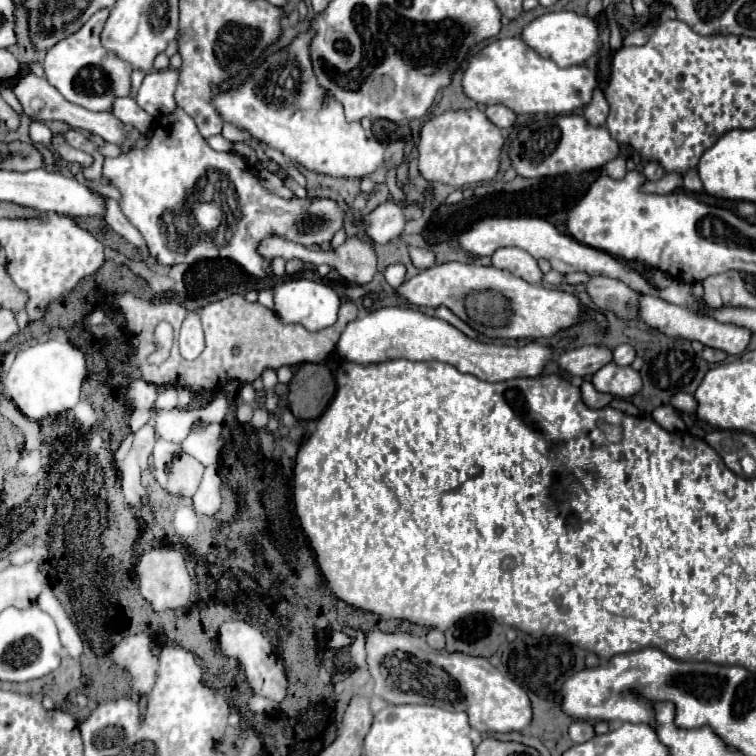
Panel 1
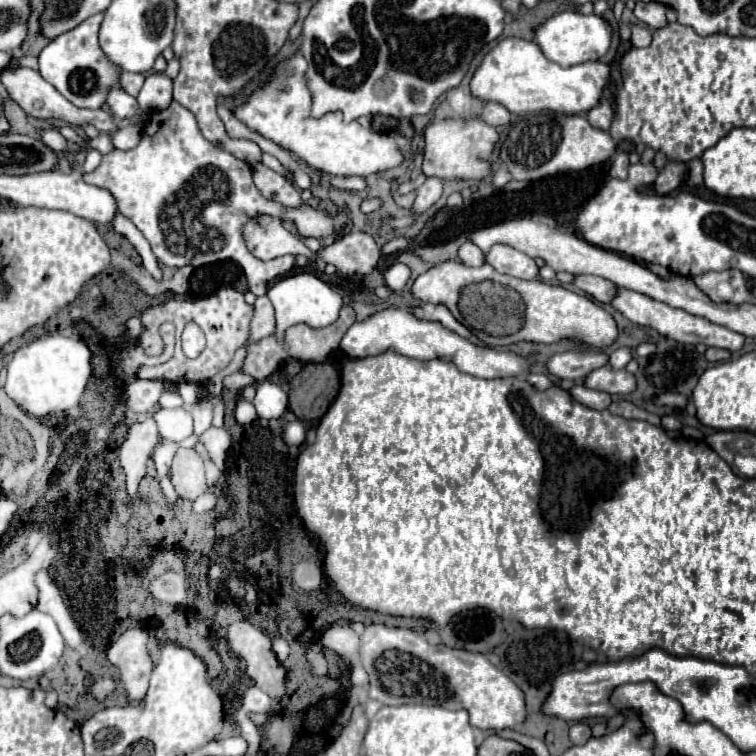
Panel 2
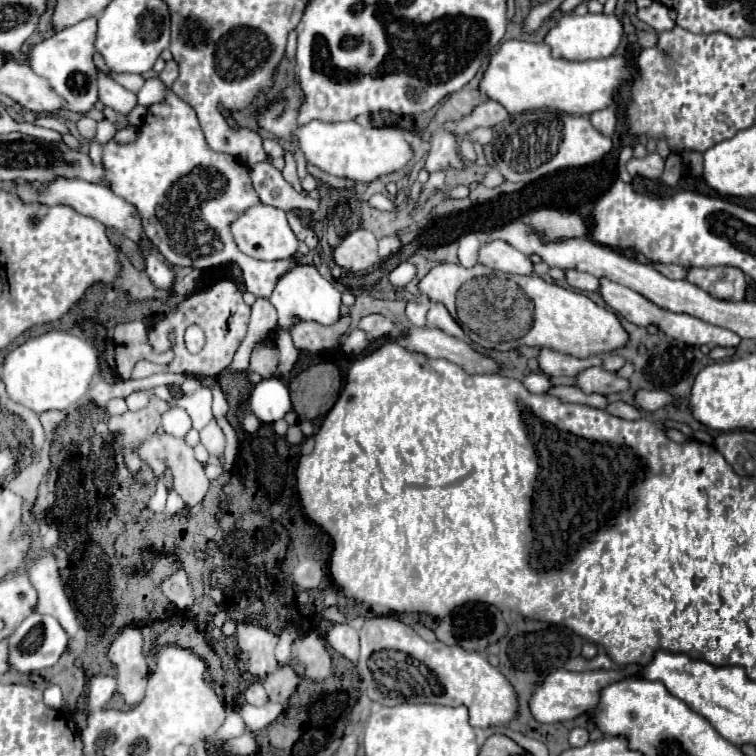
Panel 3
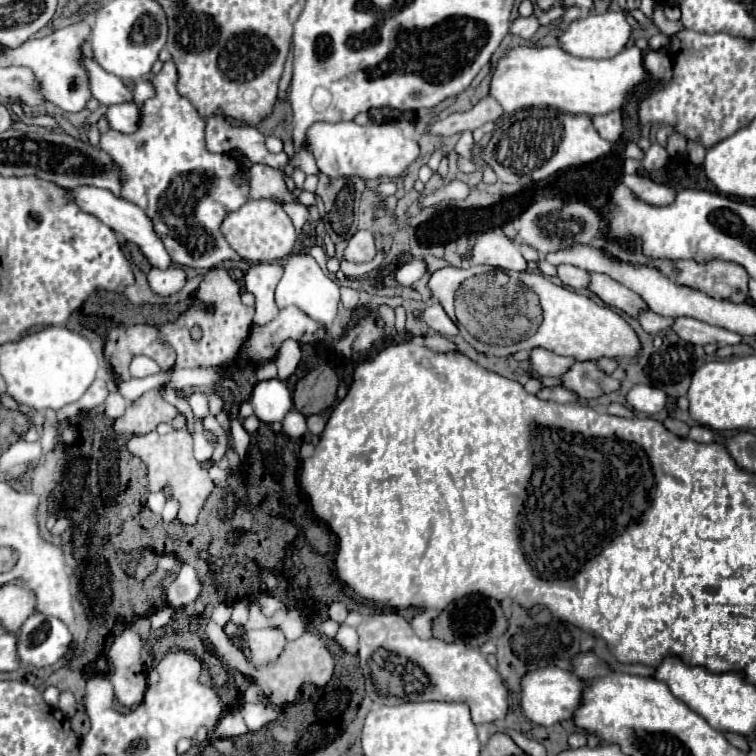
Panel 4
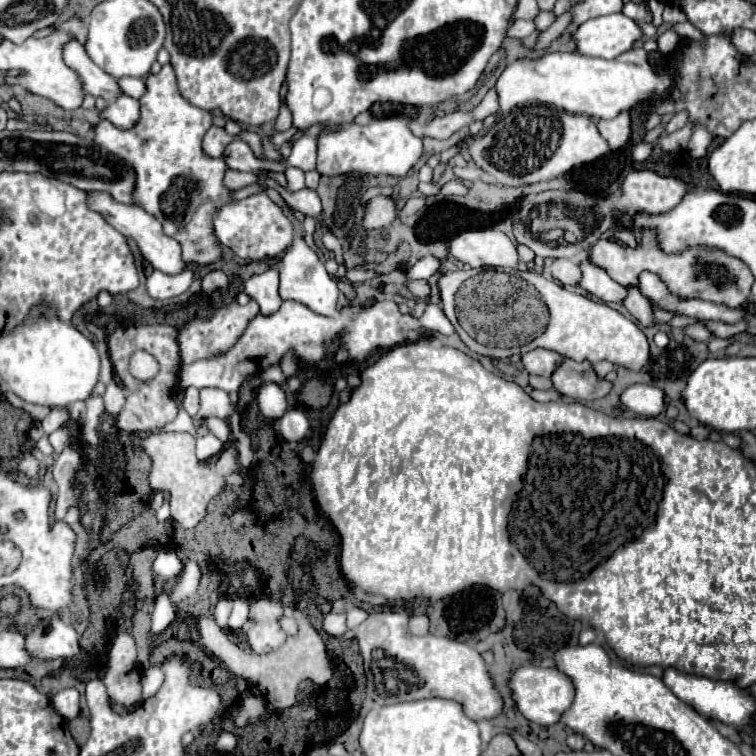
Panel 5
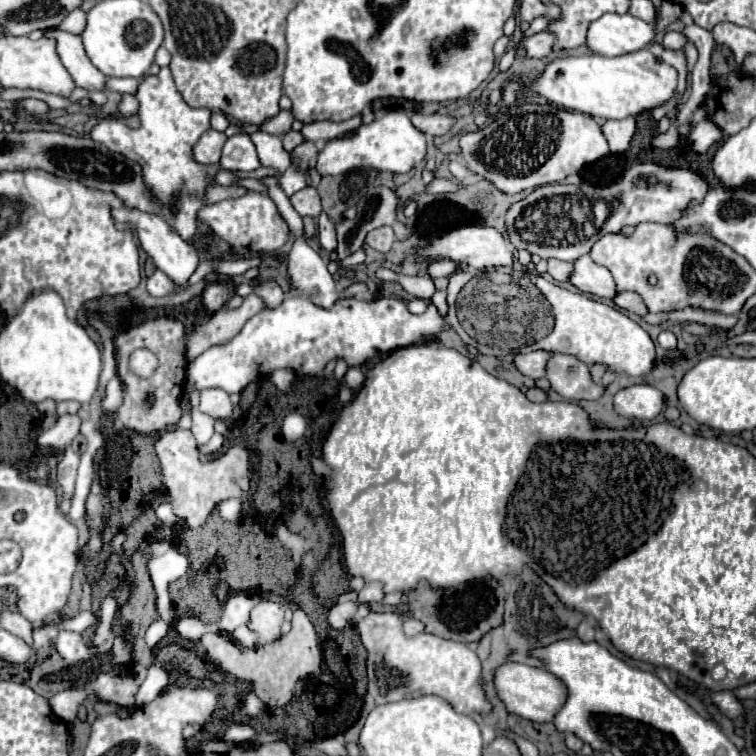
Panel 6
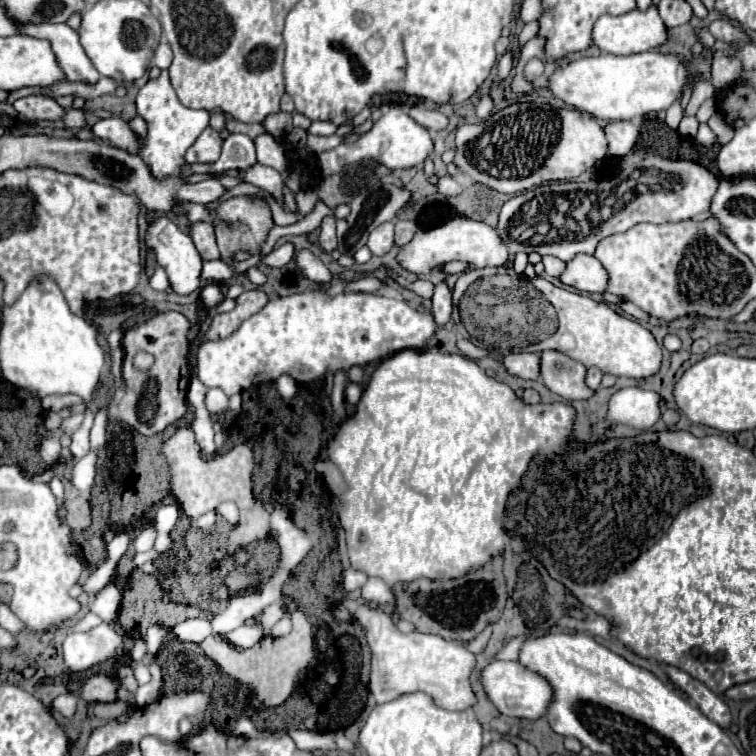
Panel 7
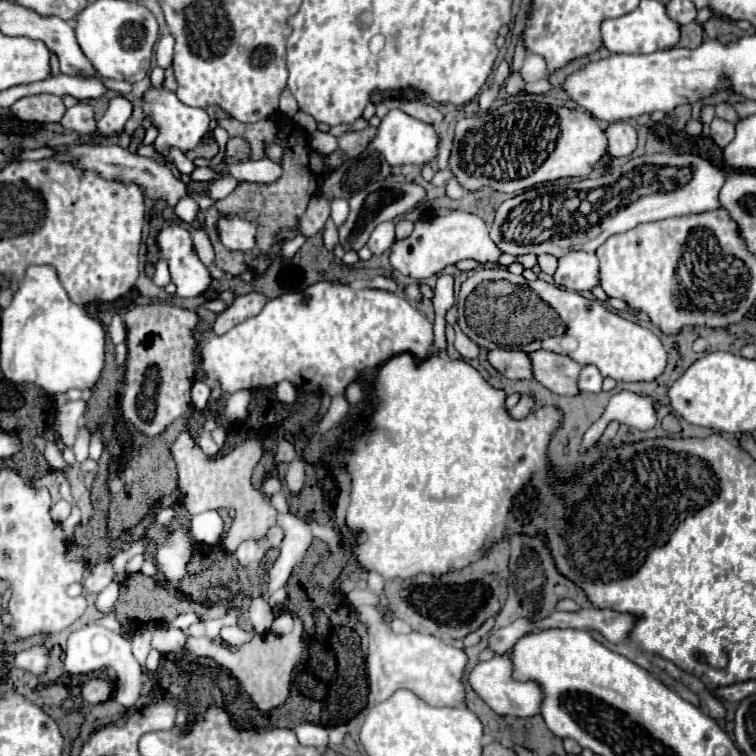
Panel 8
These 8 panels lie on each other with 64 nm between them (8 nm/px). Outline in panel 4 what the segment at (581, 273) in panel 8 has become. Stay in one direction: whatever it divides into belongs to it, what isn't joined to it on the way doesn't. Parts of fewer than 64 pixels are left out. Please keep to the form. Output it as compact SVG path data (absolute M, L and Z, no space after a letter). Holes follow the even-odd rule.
M590 274L590 284L588 288L608 306L614 306L614 308L620 308L624 310L626 314L630 316L638 316L640 310L648 308L644 304L644 300L632 292L630 288L622 286L620 282L614 282L612 278L606 278L606 274Z

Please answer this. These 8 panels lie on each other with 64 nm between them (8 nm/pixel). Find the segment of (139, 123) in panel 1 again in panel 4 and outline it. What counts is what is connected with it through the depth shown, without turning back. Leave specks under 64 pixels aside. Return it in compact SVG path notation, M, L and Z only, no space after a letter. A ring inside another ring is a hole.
M82 58L82 66L84 70L88 72L88 78L90 78L90 90L92 90L92 96L106 104L106 106L112 106L112 104L120 104L120 102L128 102L132 100L132 94L130 90L124 86L124 82L114 76L114 74L108 74L106 70L102 70L94 60L90 58Z

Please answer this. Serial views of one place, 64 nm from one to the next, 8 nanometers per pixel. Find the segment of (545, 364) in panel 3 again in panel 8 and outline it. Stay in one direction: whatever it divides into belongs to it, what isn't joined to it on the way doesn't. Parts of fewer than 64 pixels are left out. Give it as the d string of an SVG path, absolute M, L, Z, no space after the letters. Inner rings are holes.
M494 348L488 352L488 362L506 378L532 378L530 360L520 350Z

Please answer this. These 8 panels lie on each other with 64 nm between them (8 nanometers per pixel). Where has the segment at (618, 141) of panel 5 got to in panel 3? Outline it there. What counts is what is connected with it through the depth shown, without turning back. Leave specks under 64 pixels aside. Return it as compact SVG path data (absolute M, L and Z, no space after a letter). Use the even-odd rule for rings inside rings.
M606 108L606 110L600 110L600 112L594 112L592 116L590 116L590 120L592 120L592 126L598 130L598 132L602 132L604 136L612 136L614 132L616 132L616 110L614 108Z

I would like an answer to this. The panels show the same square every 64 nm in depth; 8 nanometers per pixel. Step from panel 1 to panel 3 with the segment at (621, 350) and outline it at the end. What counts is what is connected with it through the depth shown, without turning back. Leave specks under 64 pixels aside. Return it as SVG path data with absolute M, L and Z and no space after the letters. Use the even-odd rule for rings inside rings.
M608 354L608 356L602 358L602 368L608 370L608 372L616 372L616 370L620 370L622 364L624 364L624 358L620 358L618 354Z

